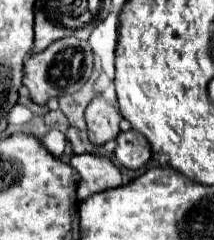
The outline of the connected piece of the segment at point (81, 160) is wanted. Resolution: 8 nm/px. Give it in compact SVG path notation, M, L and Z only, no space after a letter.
M96 153L72 155L70 165L80 173L78 201L98 191L106 191L106 189L114 189L122 185L120 169L104 155L96 155Z

